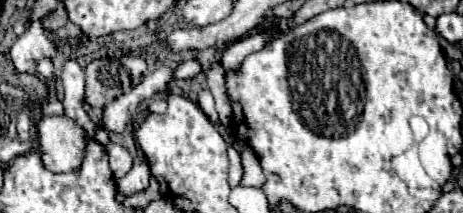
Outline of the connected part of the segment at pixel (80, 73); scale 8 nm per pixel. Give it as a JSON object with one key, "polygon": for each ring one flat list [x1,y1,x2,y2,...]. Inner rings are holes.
{"polygon":[[70,58,70,60,64,62,62,72,60,72,60,80,64,84,64,114,74,118,80,126,84,126,88,130,90,136,94,136,94,140,98,140,102,146,106,146,108,144,108,132,98,128,96,122,82,108,82,102,84,102,84,70,78,66,76,58]]}

